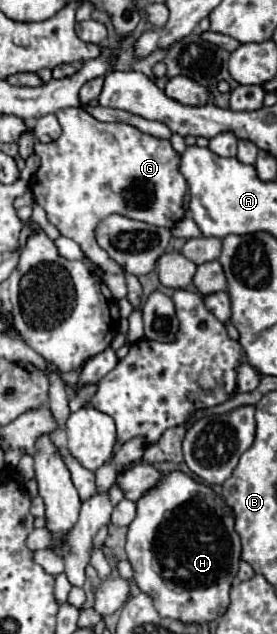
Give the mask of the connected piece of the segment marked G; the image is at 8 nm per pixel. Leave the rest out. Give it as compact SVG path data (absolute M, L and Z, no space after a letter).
M80 107L60 109L56 117L62 125L62 135L54 143L38 143L34 147L34 153L40 155L42 161L38 173L30 183L34 201L44 207L48 221L56 225L60 235L74 239L88 255L88 259L98 263L106 273L126 277L128 301L134 307L132 315L128 317L128 341L136 343L144 335L142 309L138 309L142 285L136 275L126 273L108 257L106 251L98 247L94 229L112 213L172 229L174 223L186 215L184 197L188 193L188 185L178 171L180 155L174 151L168 139L152 137L126 123L96 121Z

